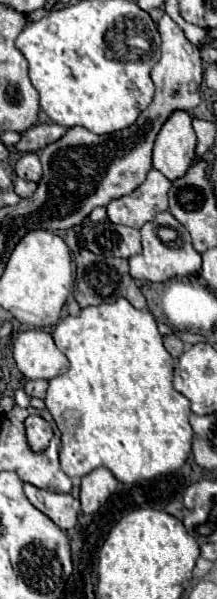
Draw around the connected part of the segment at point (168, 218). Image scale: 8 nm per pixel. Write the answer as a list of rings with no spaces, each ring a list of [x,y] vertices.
[[[159,212],[153,222],[147,222],[141,228],[141,242],[143,250],[137,256],[129,258],[129,274],[135,280],[151,280],[151,282],[165,282],[175,276],[187,276],[193,274],[201,268],[201,254],[193,252],[189,232],[185,230],[183,224],[179,224],[173,214],[169,212]]]

